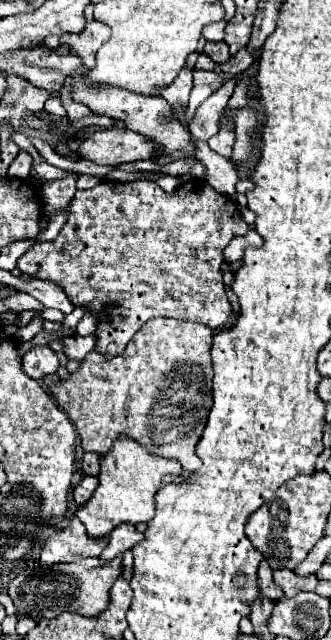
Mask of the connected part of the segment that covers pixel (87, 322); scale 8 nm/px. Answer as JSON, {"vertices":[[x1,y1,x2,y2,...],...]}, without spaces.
{"vertices":[[87,311,85,315,83,315,83,319,77,323,77,333,79,335,89,335,89,333,95,333,95,329,97,329,97,315,93,315,91,311]]}

